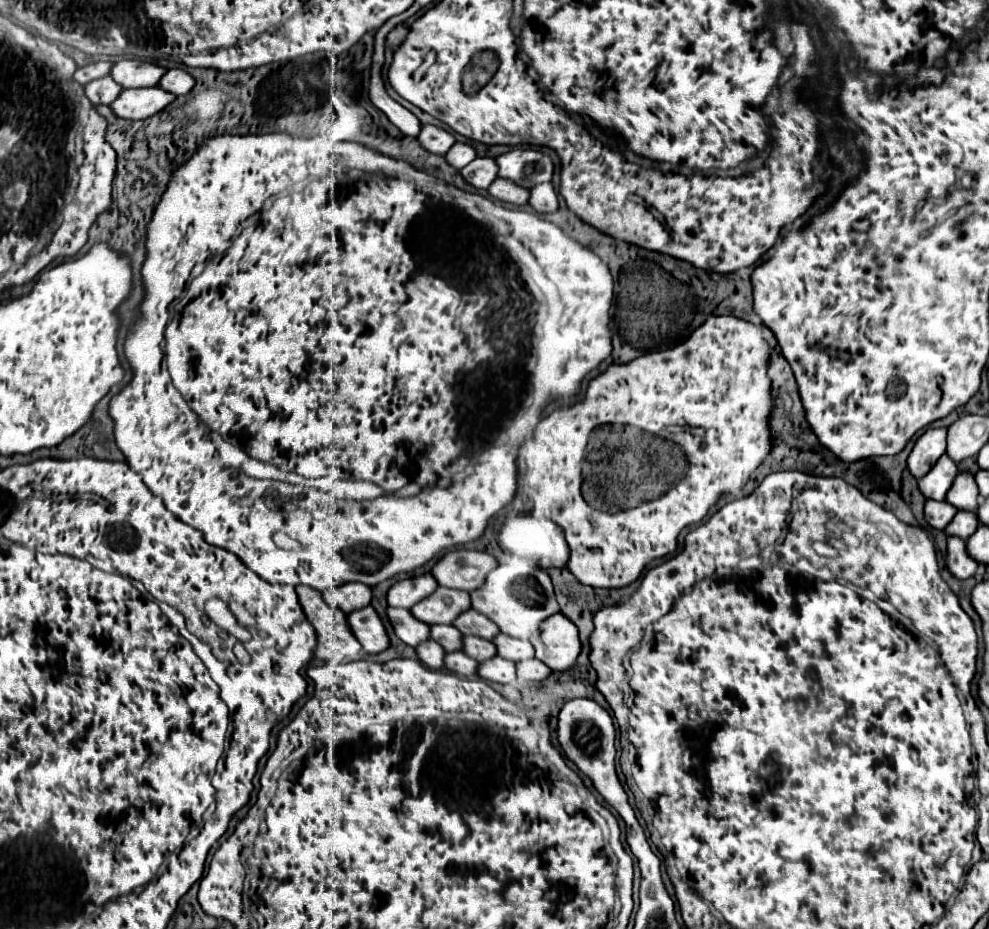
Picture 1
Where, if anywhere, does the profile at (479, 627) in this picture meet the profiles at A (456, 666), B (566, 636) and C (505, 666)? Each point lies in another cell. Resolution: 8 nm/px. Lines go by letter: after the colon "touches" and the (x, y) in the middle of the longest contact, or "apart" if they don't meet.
A: apart
B: apart
C: apart

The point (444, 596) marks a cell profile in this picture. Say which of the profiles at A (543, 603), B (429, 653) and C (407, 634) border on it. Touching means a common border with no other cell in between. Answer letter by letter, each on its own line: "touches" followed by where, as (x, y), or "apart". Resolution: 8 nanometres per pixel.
A: touches (470, 599)
B: apart
C: touches (417, 618)

